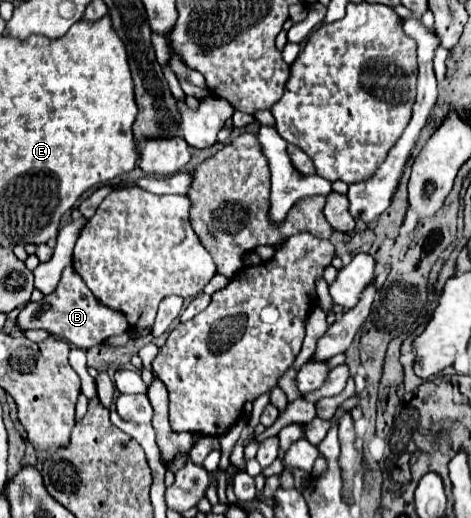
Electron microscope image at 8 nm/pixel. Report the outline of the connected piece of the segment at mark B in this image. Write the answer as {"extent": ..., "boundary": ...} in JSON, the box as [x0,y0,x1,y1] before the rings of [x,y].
{"extent":[18,267,126,349],"boundary":[[[66,267],[62,271],[62,279],[54,293],[46,295],[40,303],[28,303],[22,313],[18,315],[20,329],[44,329],[50,335],[56,335],[80,349],[88,349],[94,345],[102,345],[112,335],[126,333],[126,321],[118,311],[110,311],[108,307],[102,307],[98,299],[90,295],[90,289],[74,275],[72,267]]]}

